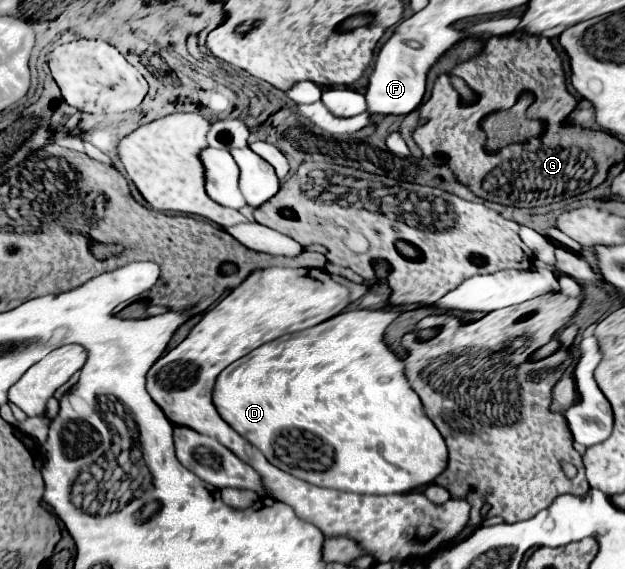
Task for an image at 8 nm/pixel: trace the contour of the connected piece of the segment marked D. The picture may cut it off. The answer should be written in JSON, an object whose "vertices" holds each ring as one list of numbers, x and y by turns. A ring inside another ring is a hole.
{"vertices":[[395,308,341,312,313,328,307,328,305,332,295,332,293,336,281,336,281,340,275,340,273,344,263,344,261,348,255,348,253,352,249,352,249,356,243,356,241,360,229,364,219,374,215,392,213,392,213,402,217,404,217,410,221,412,223,420,229,422,229,426,235,428,241,436,245,436,253,446,257,446,273,466,309,482,309,484,355,492,355,494,401,494,401,492,415,490,419,486,427,486,447,468,449,450,447,450,447,444,445,444,441,432,425,414,421,398,417,396,417,392,413,392,409,380,405,378,403,360,397,358,395,352,391,352,389,346,383,342,383,334,385,334,387,326,401,314,403,312,395,310]]}

